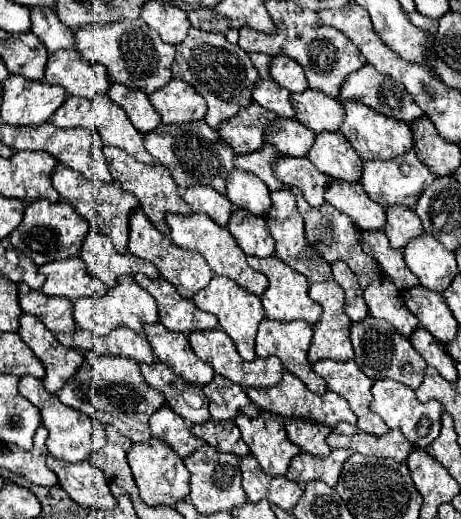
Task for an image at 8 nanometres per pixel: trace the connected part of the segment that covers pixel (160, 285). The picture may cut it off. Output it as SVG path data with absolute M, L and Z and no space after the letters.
M139 273L135 277L135 281L155 297L159 313L161 313L161 323L167 329L177 331L177 333L185 333L185 335L193 333L193 331L217 329L215 315L197 309L191 299L183 299L177 293L177 289L169 281L165 281L163 277L159 277L157 281L151 281Z

